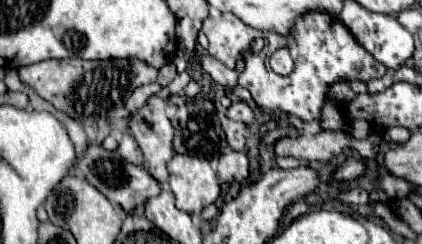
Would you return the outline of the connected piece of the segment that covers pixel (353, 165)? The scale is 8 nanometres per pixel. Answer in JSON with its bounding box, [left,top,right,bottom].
[335,160,365,182]

